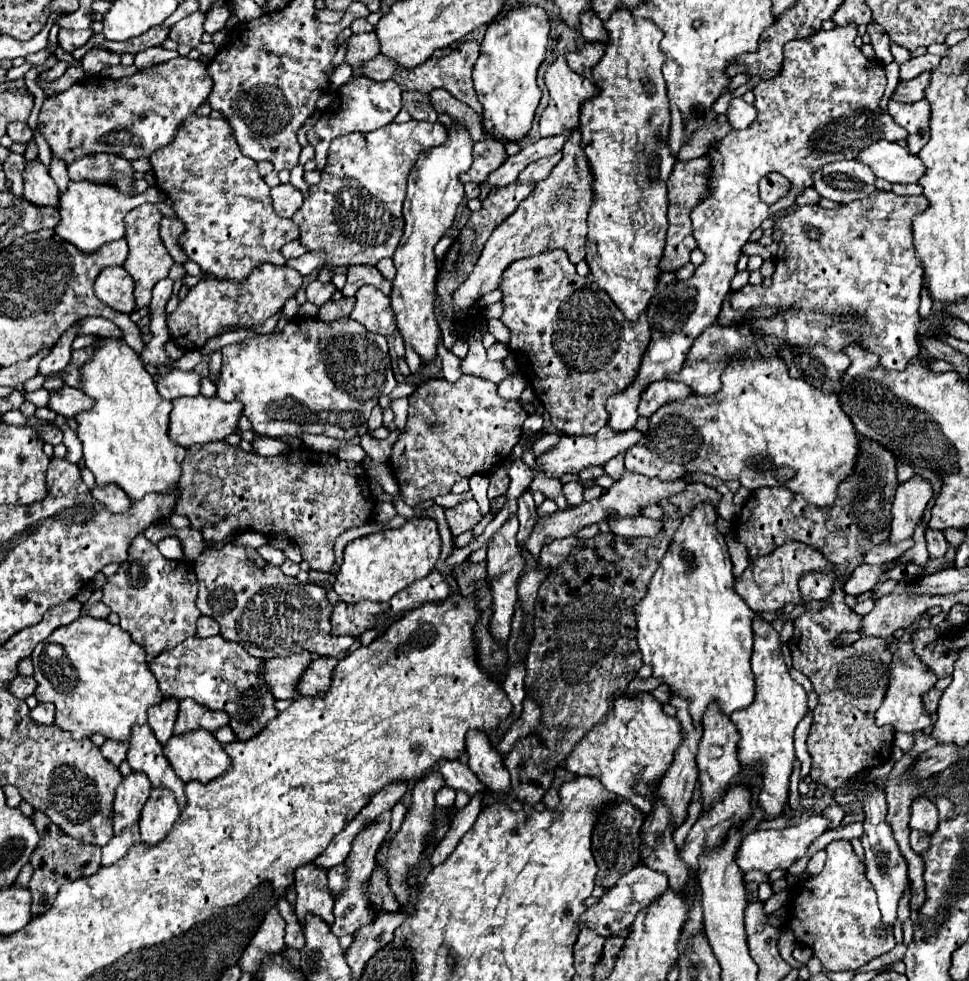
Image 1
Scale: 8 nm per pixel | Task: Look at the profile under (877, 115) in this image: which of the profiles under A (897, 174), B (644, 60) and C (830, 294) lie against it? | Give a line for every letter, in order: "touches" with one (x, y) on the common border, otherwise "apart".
A: touches (875, 142)
B: touches (651, 299)
C: touches (690, 348)

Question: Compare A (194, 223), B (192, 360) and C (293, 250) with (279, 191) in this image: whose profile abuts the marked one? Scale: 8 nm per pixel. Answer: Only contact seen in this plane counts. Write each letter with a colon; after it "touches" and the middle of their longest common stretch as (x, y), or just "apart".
A: touches (274, 208)
B: apart
C: apart

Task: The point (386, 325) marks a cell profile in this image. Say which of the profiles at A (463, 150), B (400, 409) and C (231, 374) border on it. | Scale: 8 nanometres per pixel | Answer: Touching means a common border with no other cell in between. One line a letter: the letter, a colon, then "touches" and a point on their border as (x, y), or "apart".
A: touches (394, 313)
B: apart
C: touches (366, 327)

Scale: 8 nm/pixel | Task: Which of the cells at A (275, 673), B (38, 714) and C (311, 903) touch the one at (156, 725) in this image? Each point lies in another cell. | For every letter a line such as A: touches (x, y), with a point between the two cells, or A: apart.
A: apart
B: apart
C: apart

